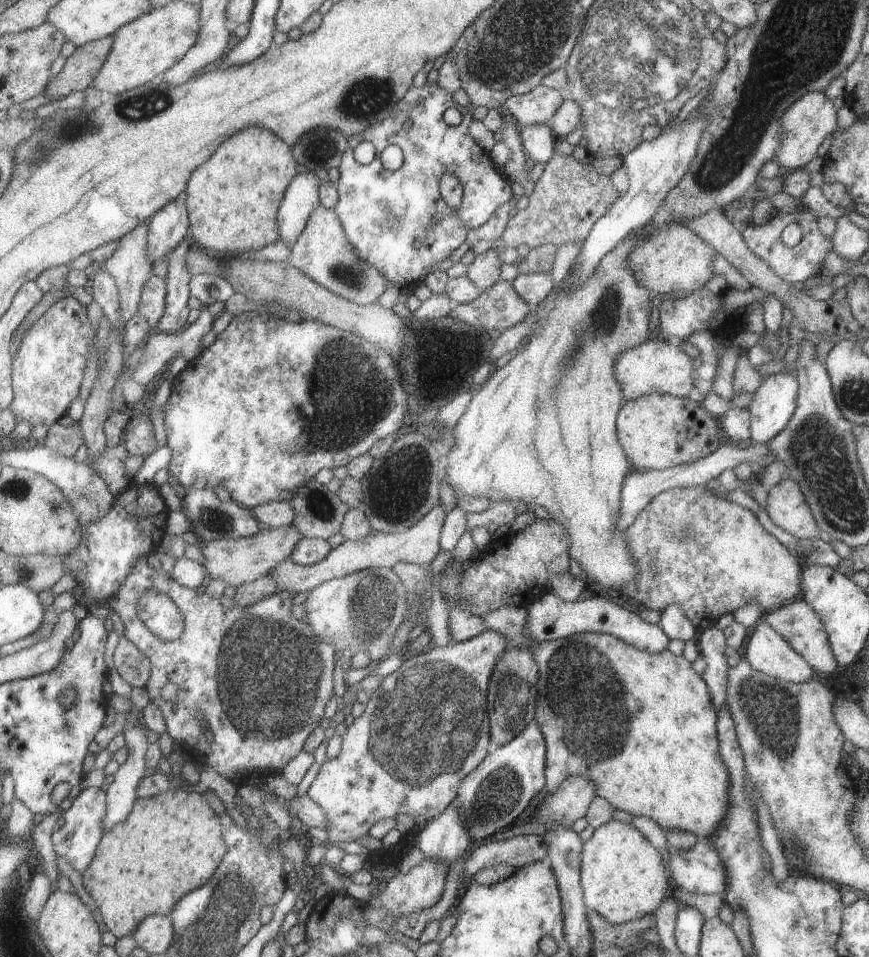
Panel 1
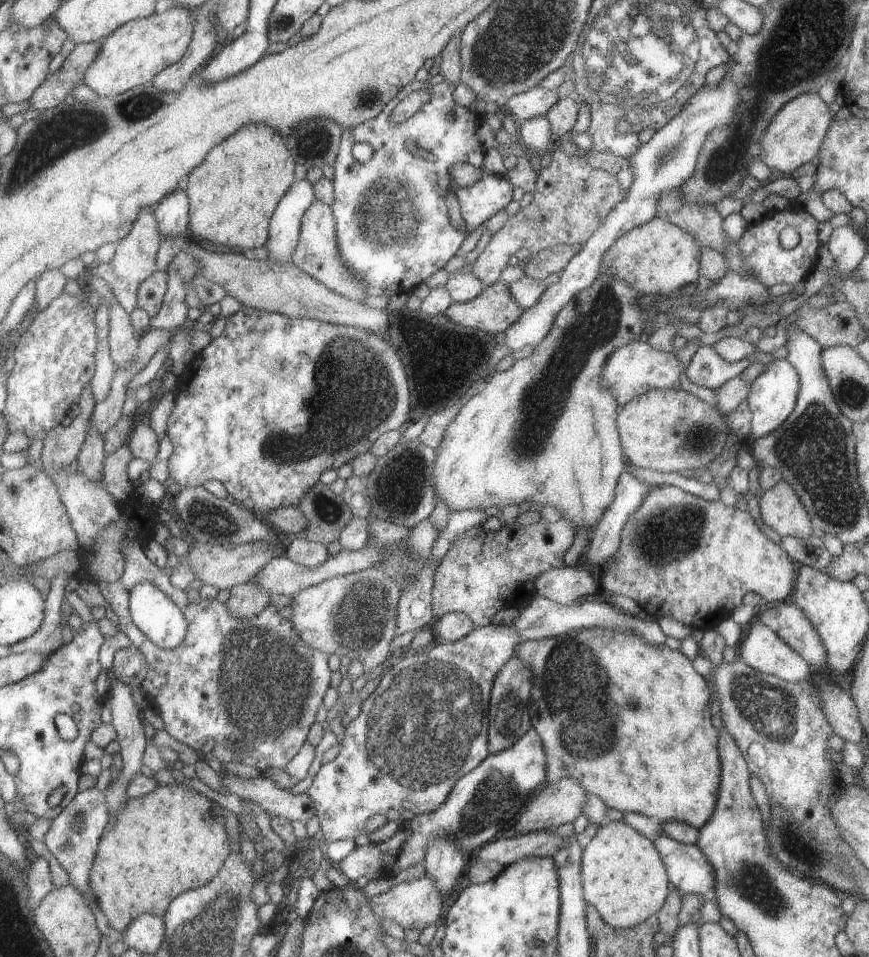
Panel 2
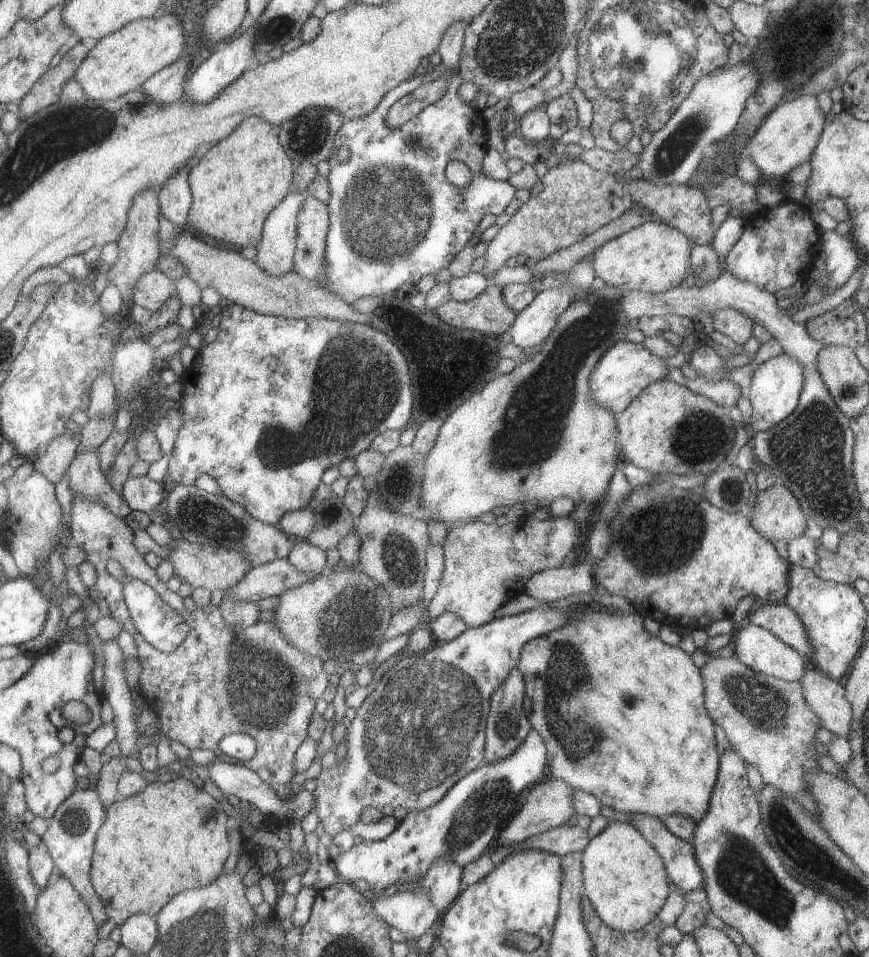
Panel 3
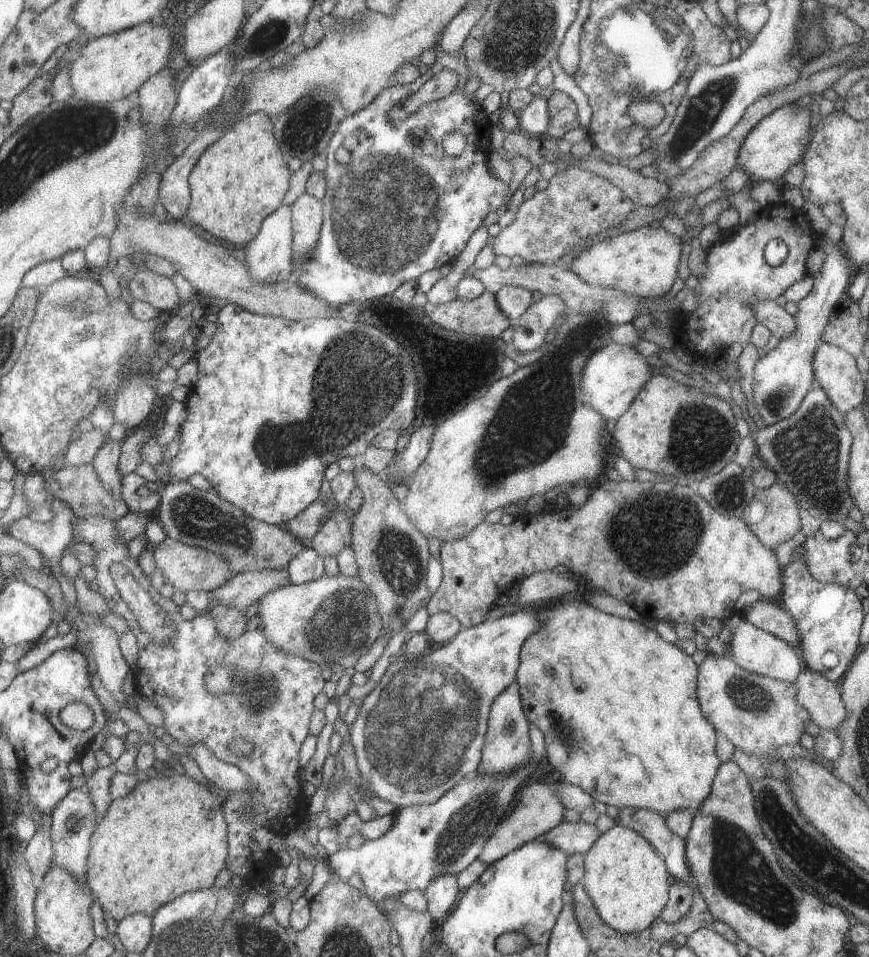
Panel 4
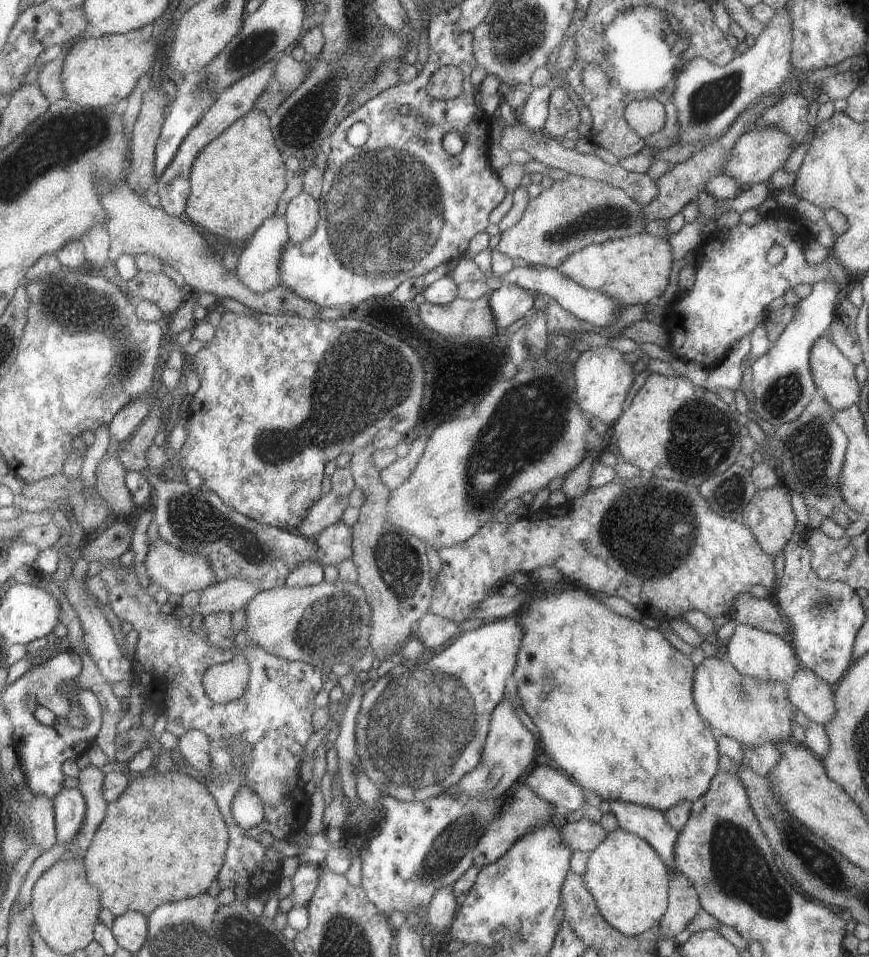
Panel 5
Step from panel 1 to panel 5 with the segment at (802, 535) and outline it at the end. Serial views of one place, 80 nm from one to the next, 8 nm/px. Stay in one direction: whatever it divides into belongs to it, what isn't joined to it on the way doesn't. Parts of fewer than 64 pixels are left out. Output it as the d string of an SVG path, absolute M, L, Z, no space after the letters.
M772 486L765 490L756 489L744 508L741 522L752 532L759 548L773 559L791 538L796 522L790 507L789 490L781 486Z

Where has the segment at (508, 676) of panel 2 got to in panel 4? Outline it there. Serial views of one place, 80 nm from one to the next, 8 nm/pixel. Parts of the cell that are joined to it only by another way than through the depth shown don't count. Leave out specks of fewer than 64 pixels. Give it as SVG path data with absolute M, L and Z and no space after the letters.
M513 681L491 703L481 760L475 774L497 777L498 775L509 775L510 771L517 771L518 767L525 767L530 760L529 725L530 722L522 711L518 684Z

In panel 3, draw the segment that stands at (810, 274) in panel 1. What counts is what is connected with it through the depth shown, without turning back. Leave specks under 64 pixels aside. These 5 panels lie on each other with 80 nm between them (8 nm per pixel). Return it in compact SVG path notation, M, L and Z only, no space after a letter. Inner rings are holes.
M785 199L779 206L761 209L746 220L743 232L733 244L725 258L720 261L720 274L727 270L737 280L745 280L775 294L781 288L793 286L802 280L810 268L811 248L819 244L819 230L811 220L810 212L805 205ZM818 231L818 234L817 234Z

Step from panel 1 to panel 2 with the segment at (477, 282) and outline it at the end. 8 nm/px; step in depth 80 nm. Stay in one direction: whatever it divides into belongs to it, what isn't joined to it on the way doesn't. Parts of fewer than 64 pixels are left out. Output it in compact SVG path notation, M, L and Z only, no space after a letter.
M560 149L551 155L547 168L538 172L533 200L491 234L483 252L479 253L471 268L471 274L485 287L500 281L500 273L508 258L520 248L530 254L551 246L573 246L585 243L589 236L602 226L609 212L622 202L628 192L620 190L615 176L593 169L576 155L567 155Z

